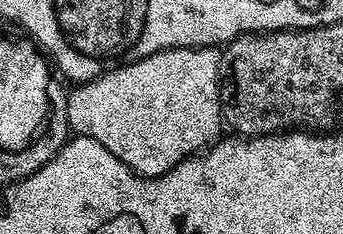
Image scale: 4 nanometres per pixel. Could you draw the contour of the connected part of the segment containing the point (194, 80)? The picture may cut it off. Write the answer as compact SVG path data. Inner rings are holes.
M214 47L165 49L163 53L153 53L139 61L119 65L96 79L75 84L67 92L68 123L77 136L91 137L96 143L108 147L108 151L112 151L112 155L116 155L116 159L124 162L133 173L141 177L159 177L219 140L221 129L224 129L221 66L221 52Z

